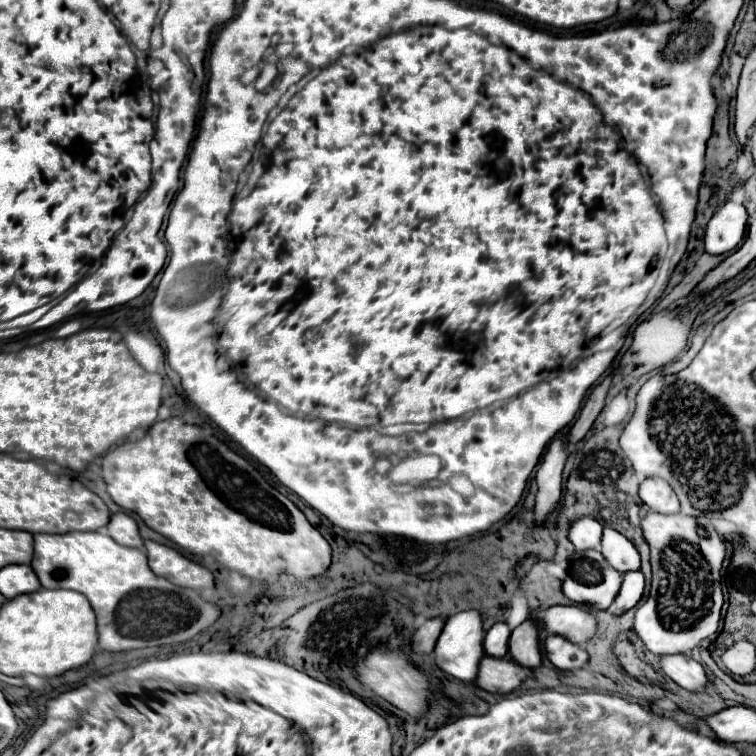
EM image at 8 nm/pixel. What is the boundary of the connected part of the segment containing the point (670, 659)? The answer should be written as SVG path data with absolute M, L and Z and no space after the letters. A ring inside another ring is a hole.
M687 654L661 656L659 666L665 676L669 676L675 684L679 684L685 690L695 692L707 684L707 676L705 676L703 666Z

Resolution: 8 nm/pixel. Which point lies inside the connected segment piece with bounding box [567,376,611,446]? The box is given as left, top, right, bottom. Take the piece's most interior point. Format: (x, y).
(594, 403)

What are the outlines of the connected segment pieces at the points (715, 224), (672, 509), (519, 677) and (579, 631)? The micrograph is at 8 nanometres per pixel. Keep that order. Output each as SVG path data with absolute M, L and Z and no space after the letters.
M725 202L709 220L705 230L705 252L707 254L727 254L735 250L745 236L747 212L743 204Z
M661 478L643 480L639 486L639 498L653 512L659 512L659 514L677 514L679 512L679 500L677 500L673 488Z
M481 658L479 674L475 678L475 686L491 692L491 694L509 694L519 688L519 684L529 676L529 668L517 666L509 658L495 660L495 658Z
M551 606L541 612L539 624L545 632L567 636L573 644L585 642L595 634L595 618L579 606Z

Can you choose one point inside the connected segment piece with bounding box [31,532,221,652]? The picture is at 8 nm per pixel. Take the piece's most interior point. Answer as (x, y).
(111, 576)

